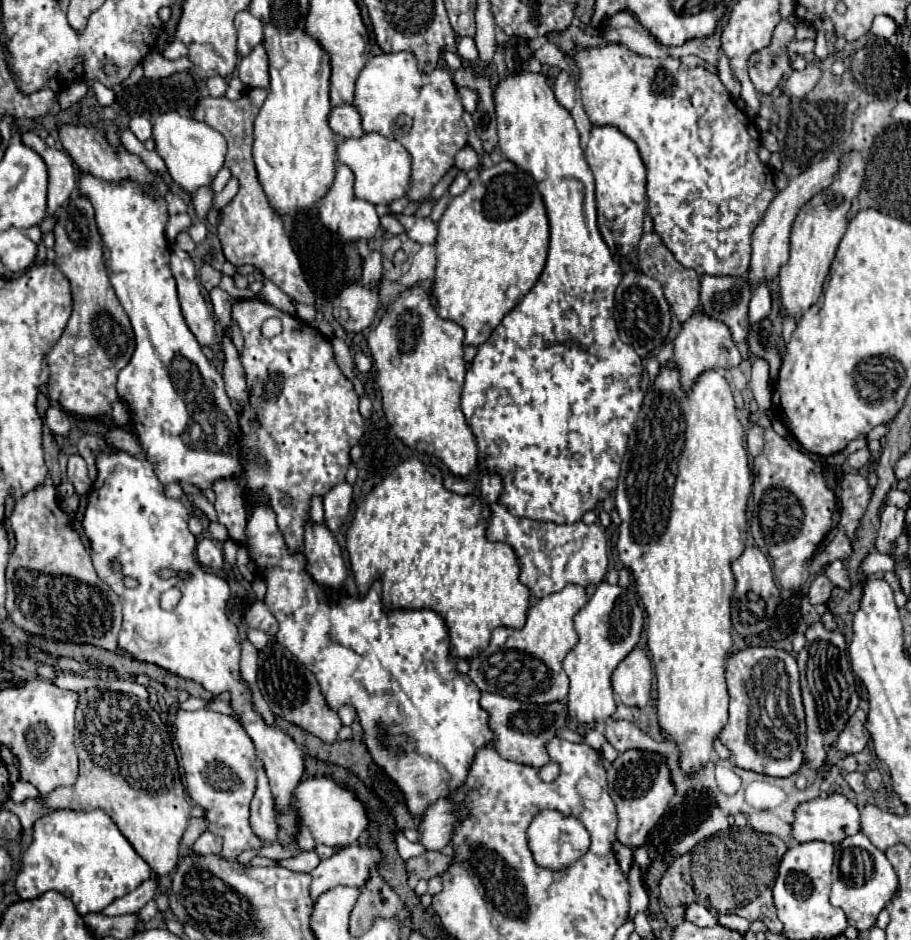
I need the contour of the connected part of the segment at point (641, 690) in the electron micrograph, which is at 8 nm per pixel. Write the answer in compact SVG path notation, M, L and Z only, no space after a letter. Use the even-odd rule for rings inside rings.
M633 648L613 672L617 702L625 706L645 706L651 694L651 660L643 648Z

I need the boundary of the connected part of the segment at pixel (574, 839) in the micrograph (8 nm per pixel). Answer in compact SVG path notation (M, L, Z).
M541 810L533 816L533 820L527 828L527 842L529 842L529 850L535 858L535 862L541 868L565 870L567 866L577 862L589 850L589 832L577 818L573 818L569 814L563 814L559 810Z

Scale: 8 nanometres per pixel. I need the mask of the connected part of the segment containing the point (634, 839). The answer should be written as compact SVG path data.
M625 750L623 754L617 756L615 762L607 764L607 782L609 782L609 796L613 798L619 814L617 840L629 848L645 844L647 834L659 822L669 800L675 794L667 758L663 758L657 752Z

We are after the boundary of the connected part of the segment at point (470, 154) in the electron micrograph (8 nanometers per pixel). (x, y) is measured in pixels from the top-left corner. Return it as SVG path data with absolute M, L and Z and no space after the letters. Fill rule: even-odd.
M465 146L463 150L459 150L455 154L455 168L457 170L467 172L467 170L477 168L477 166L479 166L479 156L477 156L477 152L471 146Z

